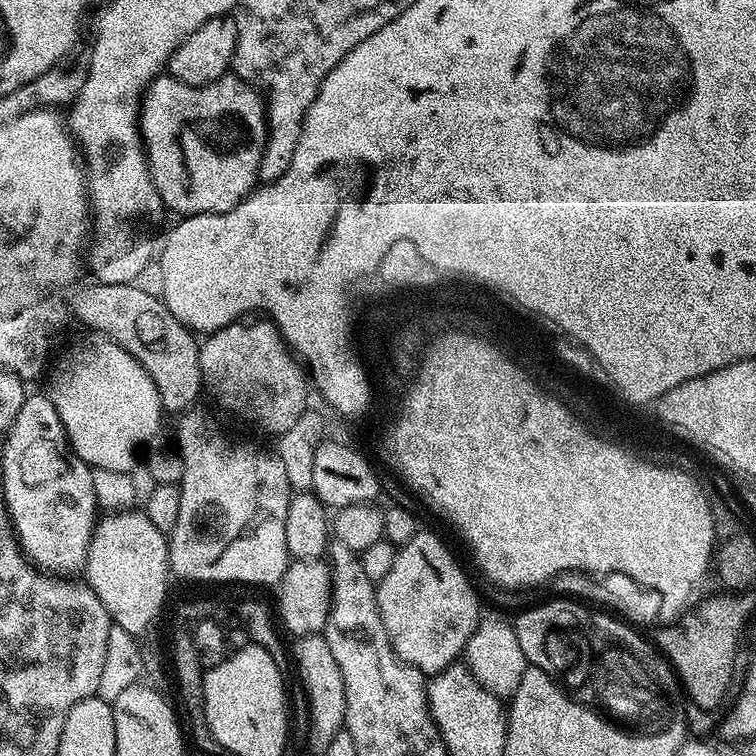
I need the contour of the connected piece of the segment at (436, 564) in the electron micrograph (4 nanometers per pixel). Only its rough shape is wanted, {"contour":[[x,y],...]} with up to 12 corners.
{"contour":[[416,531],[376,601],[397,656],[457,663],[482,619],[451,550]]}

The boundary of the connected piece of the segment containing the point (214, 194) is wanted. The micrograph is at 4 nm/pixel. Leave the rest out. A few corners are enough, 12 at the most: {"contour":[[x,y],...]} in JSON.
{"contour":[[234,74],[155,76],[140,98],[169,213],[257,187],[266,104]]}

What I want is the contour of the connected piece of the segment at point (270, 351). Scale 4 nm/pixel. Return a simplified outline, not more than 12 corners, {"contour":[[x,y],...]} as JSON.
{"contour":[[269,320],[200,344],[203,389],[279,436],[310,384]]}

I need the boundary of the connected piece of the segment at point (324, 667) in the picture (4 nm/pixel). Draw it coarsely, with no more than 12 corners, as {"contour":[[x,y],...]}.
{"contour":[[323,635],[297,636],[290,660],[308,699],[308,744],[345,731],[346,686]]}

